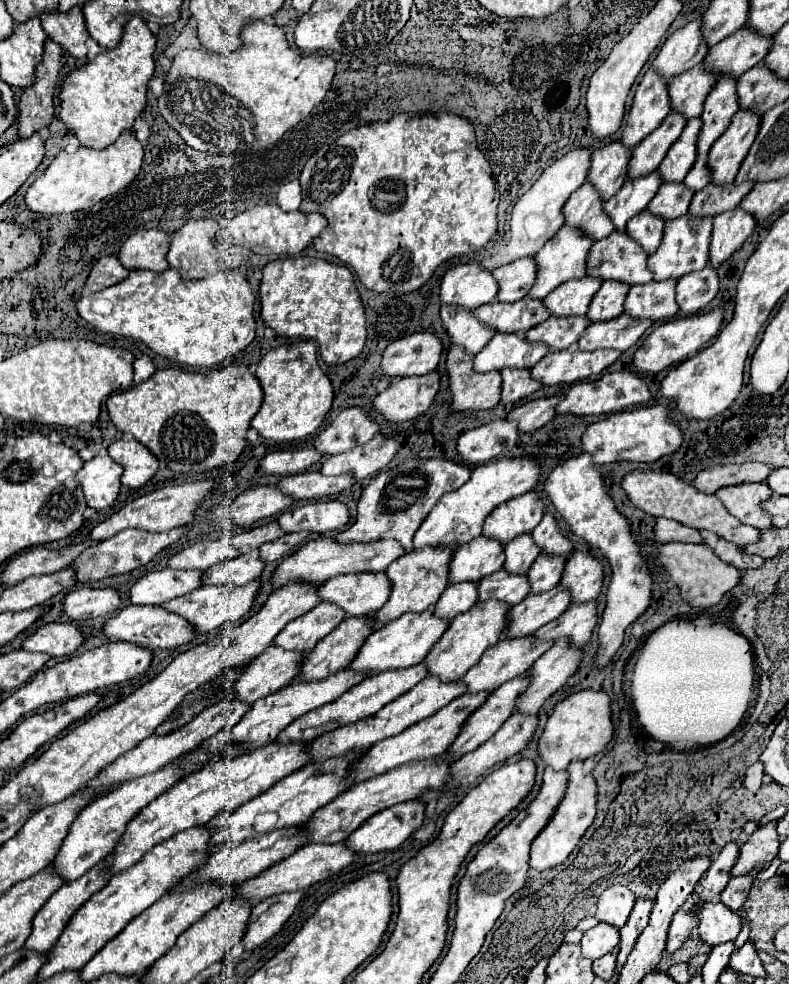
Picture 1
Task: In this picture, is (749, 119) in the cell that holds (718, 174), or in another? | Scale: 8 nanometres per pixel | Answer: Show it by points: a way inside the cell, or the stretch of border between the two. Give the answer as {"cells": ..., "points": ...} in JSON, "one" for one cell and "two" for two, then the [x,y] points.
{"cells":"one","points":[[725,160]]}

